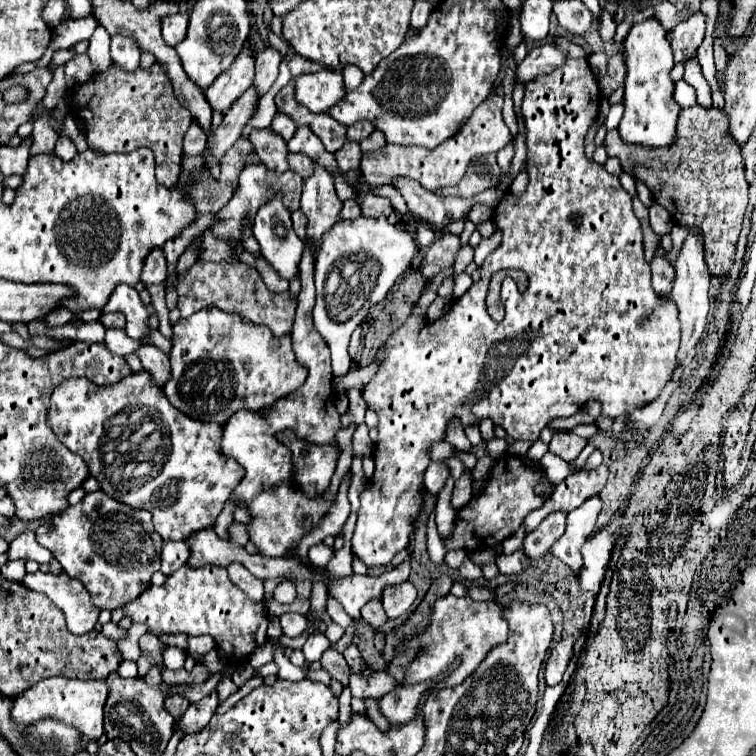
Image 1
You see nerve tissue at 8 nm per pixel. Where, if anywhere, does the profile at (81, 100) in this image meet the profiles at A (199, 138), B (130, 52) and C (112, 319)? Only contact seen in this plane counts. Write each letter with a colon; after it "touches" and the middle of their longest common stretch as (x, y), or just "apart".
A: touches (184, 136)
B: touches (124, 70)
C: apart

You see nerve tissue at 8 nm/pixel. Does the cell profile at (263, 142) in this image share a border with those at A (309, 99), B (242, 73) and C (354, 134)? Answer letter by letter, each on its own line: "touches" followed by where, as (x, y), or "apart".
A: apart
B: apart
C: apart

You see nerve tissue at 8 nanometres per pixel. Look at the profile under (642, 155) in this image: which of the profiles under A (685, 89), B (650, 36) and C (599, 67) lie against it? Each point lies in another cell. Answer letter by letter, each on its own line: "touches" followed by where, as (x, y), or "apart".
A: touches (690, 105)
B: touches (651, 146)
C: apart

